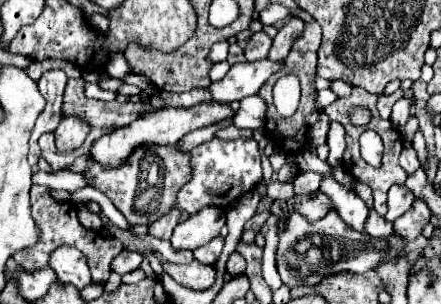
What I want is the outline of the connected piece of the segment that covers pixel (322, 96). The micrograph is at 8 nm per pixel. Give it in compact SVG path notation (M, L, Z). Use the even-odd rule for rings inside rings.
M321 89L321 91L317 91L317 95L315 95L317 109L321 109L321 107L333 103L333 101L337 101L337 97L339 97L339 95L337 95L333 89Z

